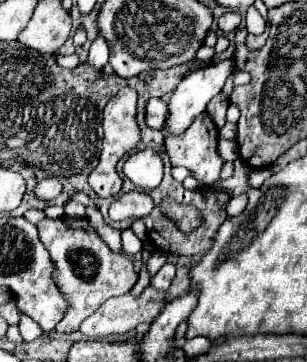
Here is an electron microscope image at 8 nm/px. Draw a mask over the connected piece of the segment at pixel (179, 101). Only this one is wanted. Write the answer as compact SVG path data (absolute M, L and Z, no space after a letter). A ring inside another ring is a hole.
M231 57L189 73L171 95L171 117L167 121L167 131L183 133L191 125L191 121L205 111L207 103L221 93L225 81L231 77L233 71L235 59Z

